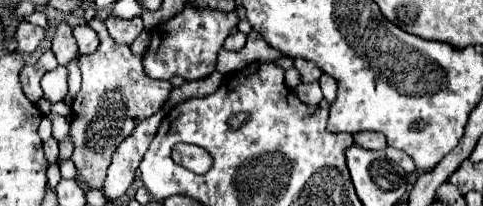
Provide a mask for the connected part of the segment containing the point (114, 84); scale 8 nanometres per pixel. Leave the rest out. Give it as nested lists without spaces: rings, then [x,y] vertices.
[[[93,18],[89,26],[99,34],[101,44],[91,56],[79,56],[77,64],[83,80],[81,90],[73,100],[69,138],[73,142],[71,160],[75,162],[81,182],[89,188],[102,190],[113,150],[117,150],[117,146],[131,134],[137,120],[153,116],[165,104],[173,86],[171,82],[149,78],[143,72],[141,56],[135,56],[129,46],[115,46],[103,20]]]

